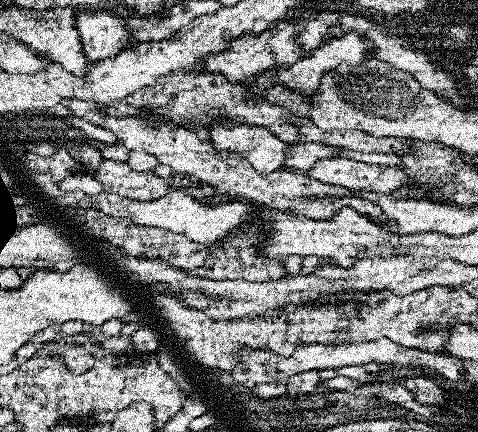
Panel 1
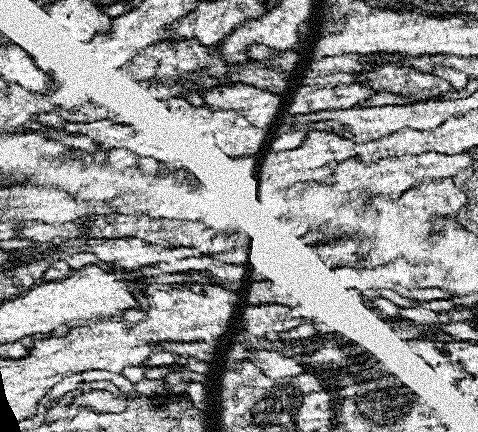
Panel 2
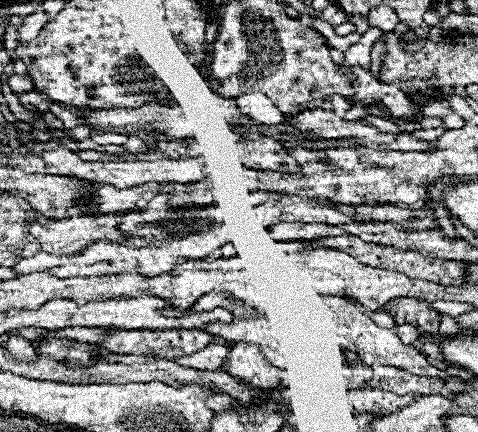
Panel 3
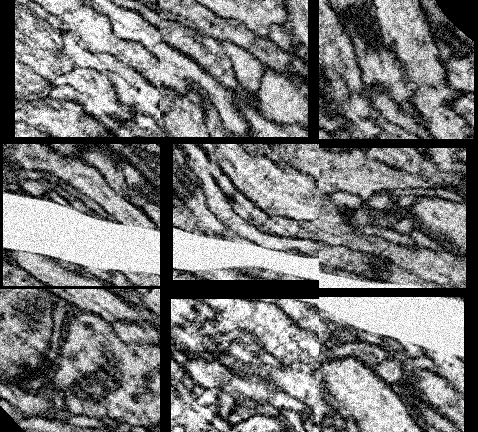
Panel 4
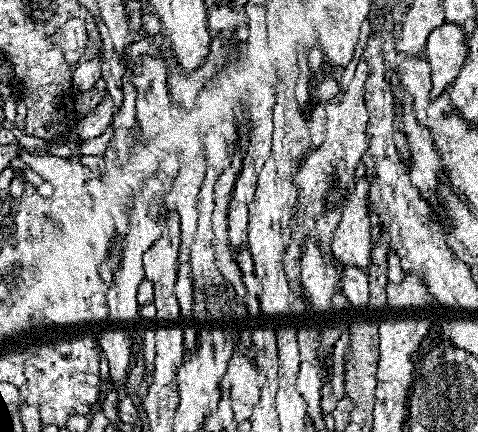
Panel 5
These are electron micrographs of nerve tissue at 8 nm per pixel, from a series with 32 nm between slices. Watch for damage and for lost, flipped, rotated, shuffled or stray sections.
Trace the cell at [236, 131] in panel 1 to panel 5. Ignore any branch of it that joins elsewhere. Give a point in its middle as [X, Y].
[353, 237]

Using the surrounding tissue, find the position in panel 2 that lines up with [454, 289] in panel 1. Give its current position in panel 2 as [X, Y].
[440, 184]

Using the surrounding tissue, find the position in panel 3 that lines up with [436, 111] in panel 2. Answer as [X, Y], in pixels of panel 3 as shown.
[47, 317]

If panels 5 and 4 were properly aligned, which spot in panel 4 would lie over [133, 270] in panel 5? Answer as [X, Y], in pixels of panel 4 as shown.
[141, 315]

